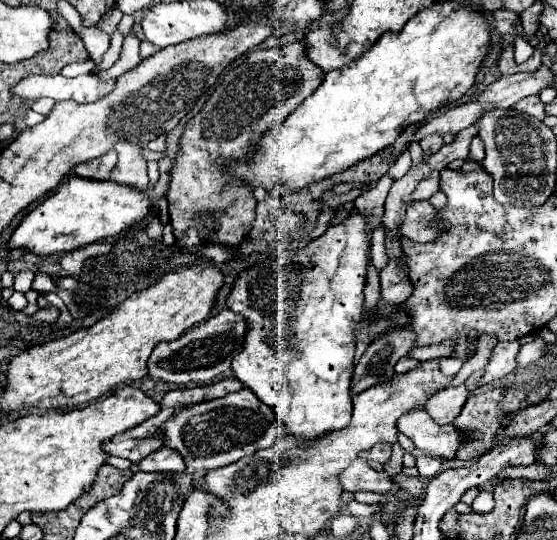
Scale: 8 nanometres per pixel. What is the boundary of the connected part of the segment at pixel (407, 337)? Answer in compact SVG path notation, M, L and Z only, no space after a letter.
M408 327L390 329L388 333L372 341L366 353L360 357L358 365L354 367L352 391L360 393L372 385L392 379L396 361L414 347L414 341L416 335Z

